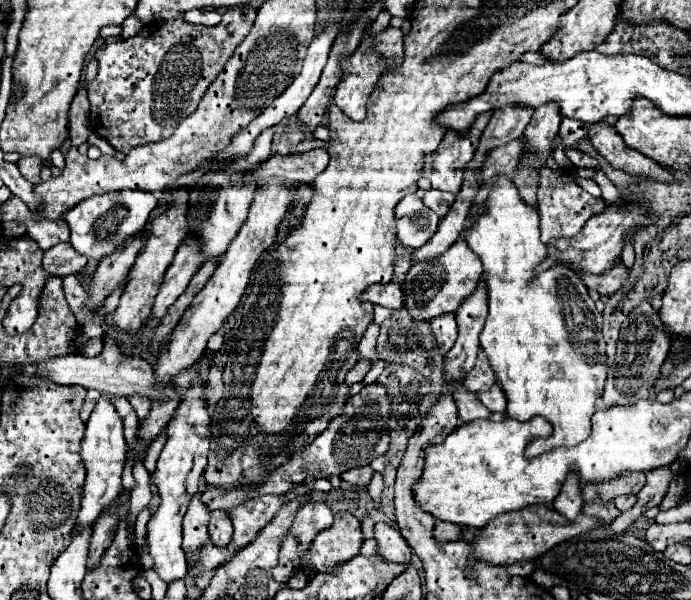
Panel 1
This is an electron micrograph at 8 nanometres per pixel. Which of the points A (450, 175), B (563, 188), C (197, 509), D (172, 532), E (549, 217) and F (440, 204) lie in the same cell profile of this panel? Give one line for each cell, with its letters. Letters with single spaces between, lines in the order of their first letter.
A
B E
C
D
F

